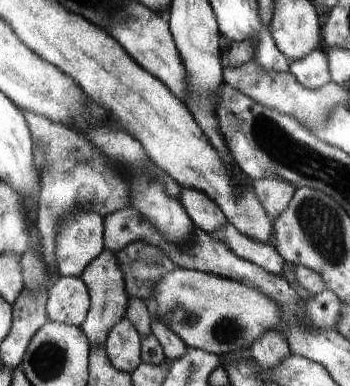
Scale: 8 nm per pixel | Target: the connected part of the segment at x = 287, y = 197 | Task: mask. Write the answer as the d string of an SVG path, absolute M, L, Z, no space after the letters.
M277 176L258 179L252 181L252 184L258 200L272 220L280 218L280 214L289 206L297 190L292 183Z

